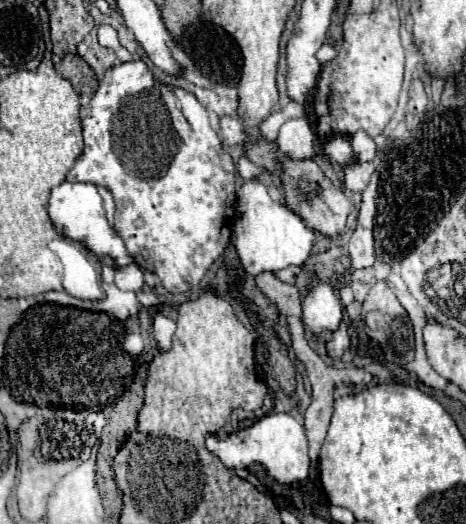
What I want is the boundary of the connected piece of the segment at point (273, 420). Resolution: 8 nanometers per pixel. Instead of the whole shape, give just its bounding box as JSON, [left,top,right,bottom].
[206,414,310,485]

